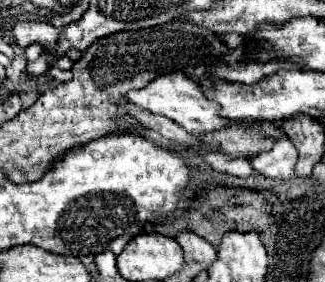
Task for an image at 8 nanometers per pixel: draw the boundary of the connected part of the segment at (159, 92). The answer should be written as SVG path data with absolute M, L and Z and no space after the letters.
M175 71L175 73L169 73L169 75L161 75L161 77L153 79L147 87L137 89L137 91L129 91L127 97L129 97L131 103L135 103L135 105L139 105L143 109L149 109L151 113L165 115L171 121L179 123L189 133L199 135L199 137L207 135L207 133L213 133L213 131L219 131L219 129L225 129L225 127L231 127L231 125L245 125L243 121L223 119L219 115L219 103L207 99L203 95L201 87L193 79L187 79L187 75L183 75L181 71Z

